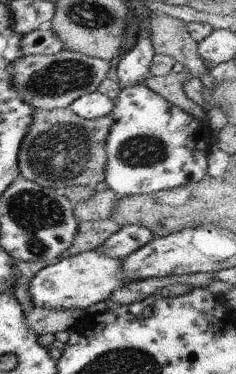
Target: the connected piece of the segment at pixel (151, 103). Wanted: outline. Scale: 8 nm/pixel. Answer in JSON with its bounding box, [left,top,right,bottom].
[103,83,212,197]

